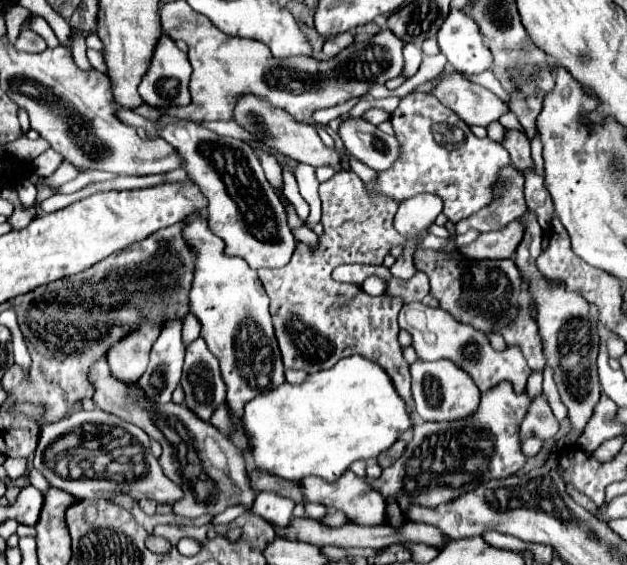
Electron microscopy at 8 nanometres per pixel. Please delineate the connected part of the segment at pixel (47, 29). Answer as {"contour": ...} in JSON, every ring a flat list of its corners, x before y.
{"contour":[[35,16,35,18,31,20,31,30,37,32,41,38,45,38,45,42,47,42,49,48,55,48,55,46,59,44,59,40,55,38,55,32,51,30,51,26,49,26,41,16]]}

